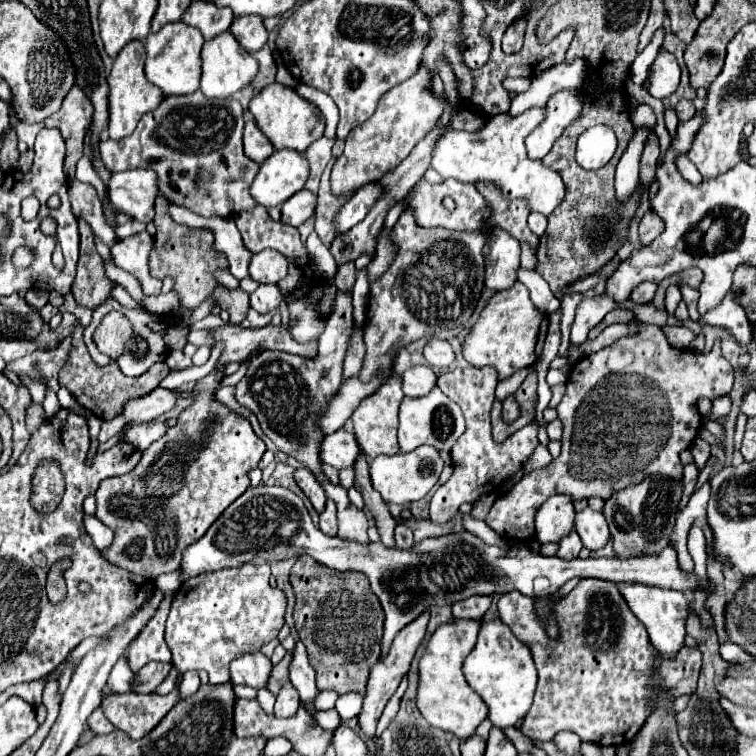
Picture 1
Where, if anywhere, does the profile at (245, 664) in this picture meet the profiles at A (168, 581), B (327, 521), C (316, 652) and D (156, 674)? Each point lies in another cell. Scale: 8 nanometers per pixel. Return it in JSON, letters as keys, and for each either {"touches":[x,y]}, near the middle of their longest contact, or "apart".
{"A":"apart","B":"apart","C":"apart","D":"apart"}

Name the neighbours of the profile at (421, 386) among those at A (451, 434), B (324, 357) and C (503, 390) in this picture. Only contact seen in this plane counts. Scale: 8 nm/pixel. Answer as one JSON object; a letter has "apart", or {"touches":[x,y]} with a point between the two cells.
{"A":{"touches":[422,395]},"B":"apart","C":"apart"}

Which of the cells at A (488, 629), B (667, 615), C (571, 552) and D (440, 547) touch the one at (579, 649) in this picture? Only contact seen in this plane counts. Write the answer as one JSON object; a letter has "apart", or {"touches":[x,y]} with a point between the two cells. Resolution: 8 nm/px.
{"A":{"touches":[532,658]},"B":{"touches":[639,621]},"C":"apart","D":{"touches":[602,579]}}

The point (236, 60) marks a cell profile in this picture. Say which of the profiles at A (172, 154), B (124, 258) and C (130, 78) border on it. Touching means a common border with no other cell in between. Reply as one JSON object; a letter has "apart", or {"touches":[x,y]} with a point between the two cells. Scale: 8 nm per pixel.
{"A":{"touches":[212,98]},"B":"apart","C":"apart"}

